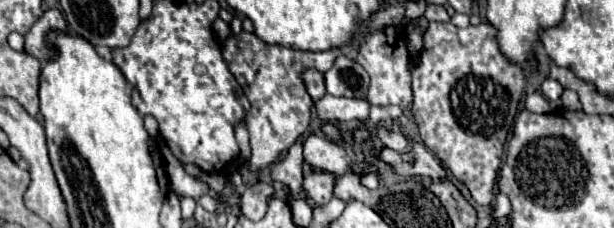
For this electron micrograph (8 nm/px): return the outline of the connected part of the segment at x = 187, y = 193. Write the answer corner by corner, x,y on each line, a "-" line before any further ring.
163,147
163,161
167,165
167,173
171,177
171,187
177,195
181,197
193,197
193,199
199,199
201,195
205,195
205,191
209,191
209,187
199,181
199,179
193,179
185,173
183,165
179,159
175,159
175,155
169,151
169,147

